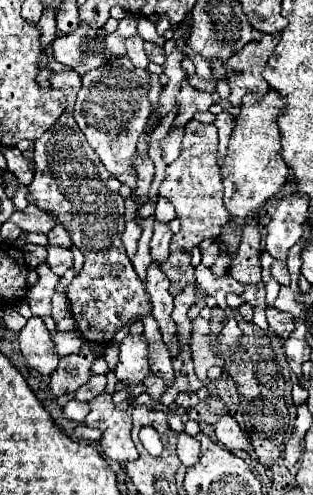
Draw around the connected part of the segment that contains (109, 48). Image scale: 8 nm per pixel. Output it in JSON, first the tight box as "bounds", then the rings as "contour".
{"bounds":[53,16,137,76],"contour":[[[125,16],[117,28],[117,32],[107,34],[103,28],[93,28],[93,26],[83,26],[79,24],[79,28],[67,36],[61,36],[53,42],[53,54],[55,60],[73,68],[75,72],[79,72],[81,76],[87,74],[93,68],[99,68],[101,64],[105,64],[105,60],[109,60],[111,56],[123,56],[125,54],[125,40],[129,36],[133,36],[137,32],[137,20],[133,16]]]}

